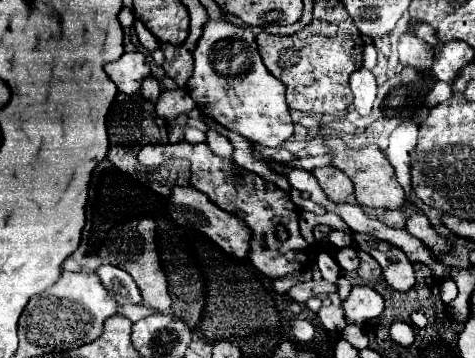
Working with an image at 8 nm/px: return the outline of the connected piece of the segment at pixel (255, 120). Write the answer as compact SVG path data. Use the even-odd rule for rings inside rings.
M209 19L193 49L193 61L195 69L187 81L187 89L203 115L241 133L251 143L267 147L281 145L293 133L293 121L285 103L285 85L263 65L253 31L229 21Z

